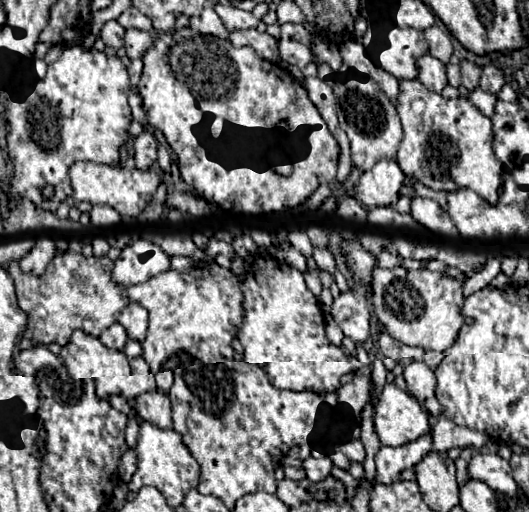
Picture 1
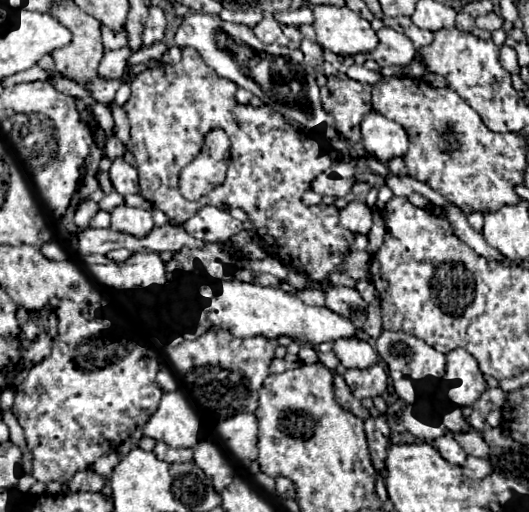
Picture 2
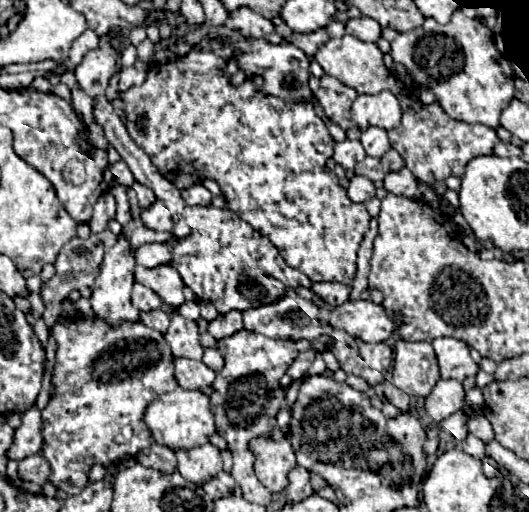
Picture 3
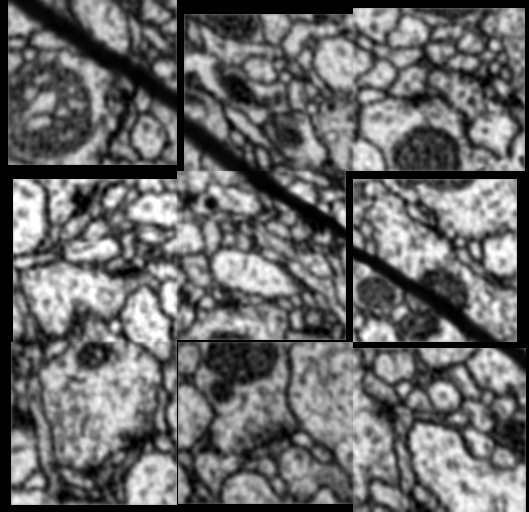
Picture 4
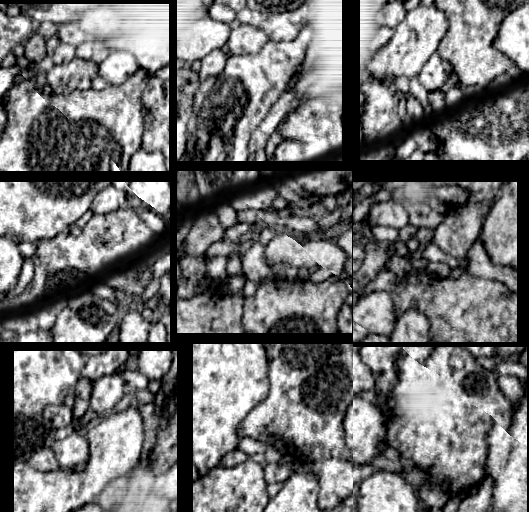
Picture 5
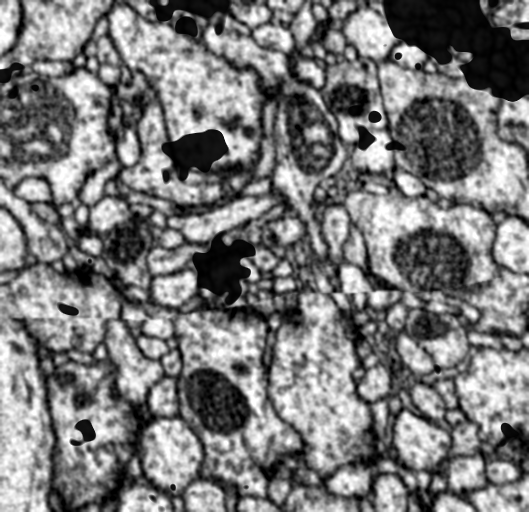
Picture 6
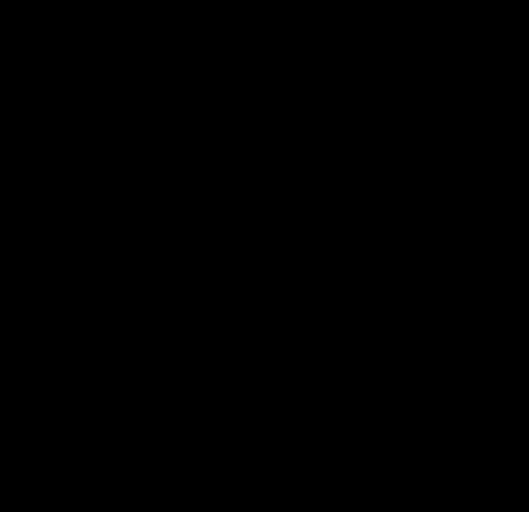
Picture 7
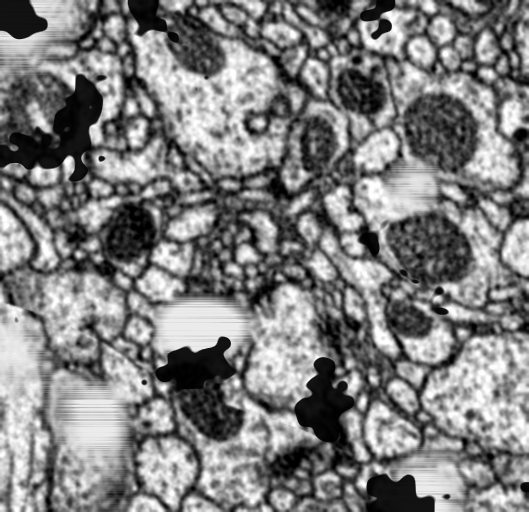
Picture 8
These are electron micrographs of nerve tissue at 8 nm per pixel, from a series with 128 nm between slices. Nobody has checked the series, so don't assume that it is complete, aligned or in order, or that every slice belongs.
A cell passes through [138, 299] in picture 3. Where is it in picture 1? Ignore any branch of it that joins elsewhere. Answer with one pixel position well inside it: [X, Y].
[136, 320]

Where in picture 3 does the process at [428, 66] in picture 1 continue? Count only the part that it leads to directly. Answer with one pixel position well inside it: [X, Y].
[368, 30]

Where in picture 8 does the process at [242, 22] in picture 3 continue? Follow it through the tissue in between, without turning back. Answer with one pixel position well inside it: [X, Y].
[279, 33]

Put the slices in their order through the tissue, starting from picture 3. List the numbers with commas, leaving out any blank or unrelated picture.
3, 2, 4, 5, 6, 8, 1

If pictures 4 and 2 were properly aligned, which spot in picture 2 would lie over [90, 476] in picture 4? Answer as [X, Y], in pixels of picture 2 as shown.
[71, 488]

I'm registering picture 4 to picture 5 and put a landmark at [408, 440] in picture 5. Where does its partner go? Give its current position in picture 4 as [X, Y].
[134, 433]

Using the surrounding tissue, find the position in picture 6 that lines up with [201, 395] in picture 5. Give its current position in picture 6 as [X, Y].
[342, 414]

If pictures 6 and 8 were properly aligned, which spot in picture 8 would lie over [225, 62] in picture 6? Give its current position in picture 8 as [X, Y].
[228, 56]

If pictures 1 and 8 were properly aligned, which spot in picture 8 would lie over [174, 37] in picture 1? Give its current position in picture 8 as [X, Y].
[175, 21]

